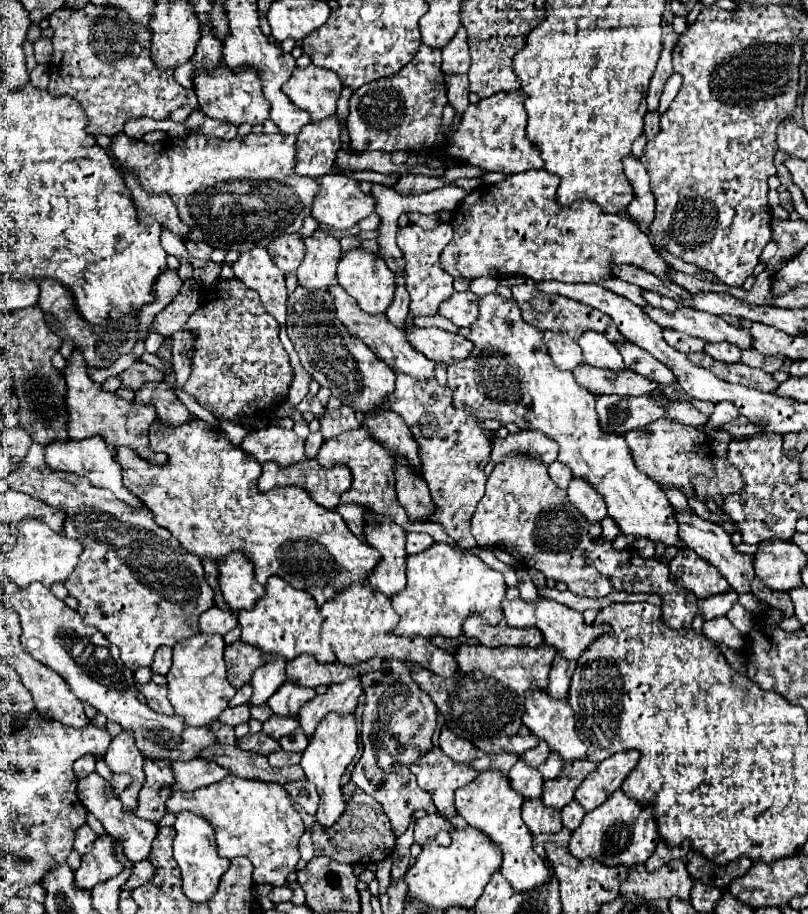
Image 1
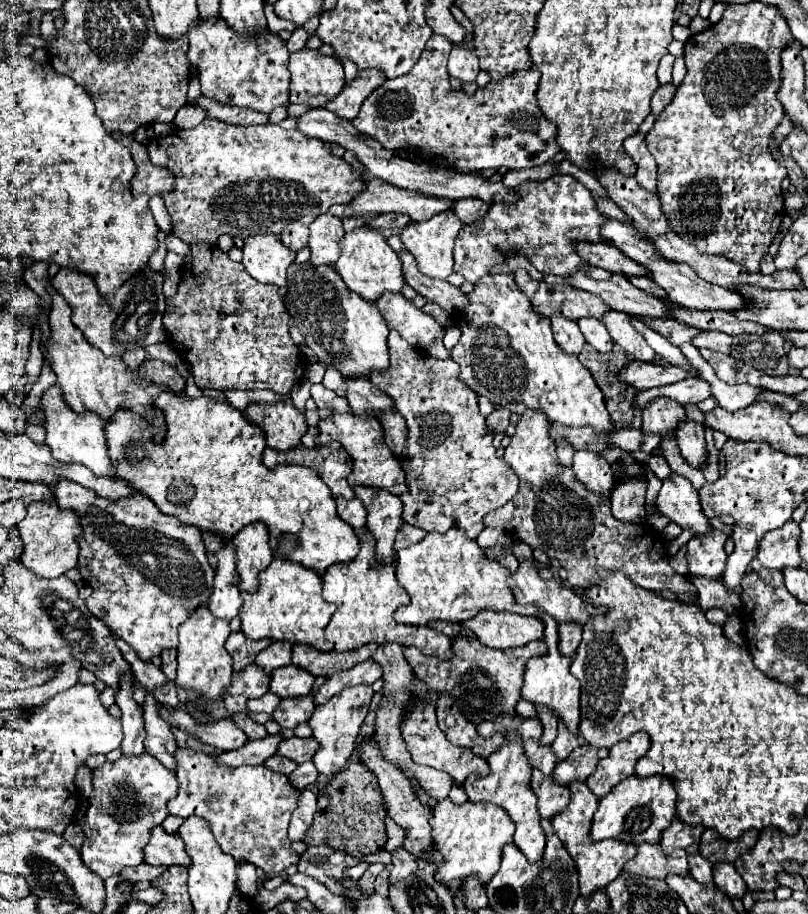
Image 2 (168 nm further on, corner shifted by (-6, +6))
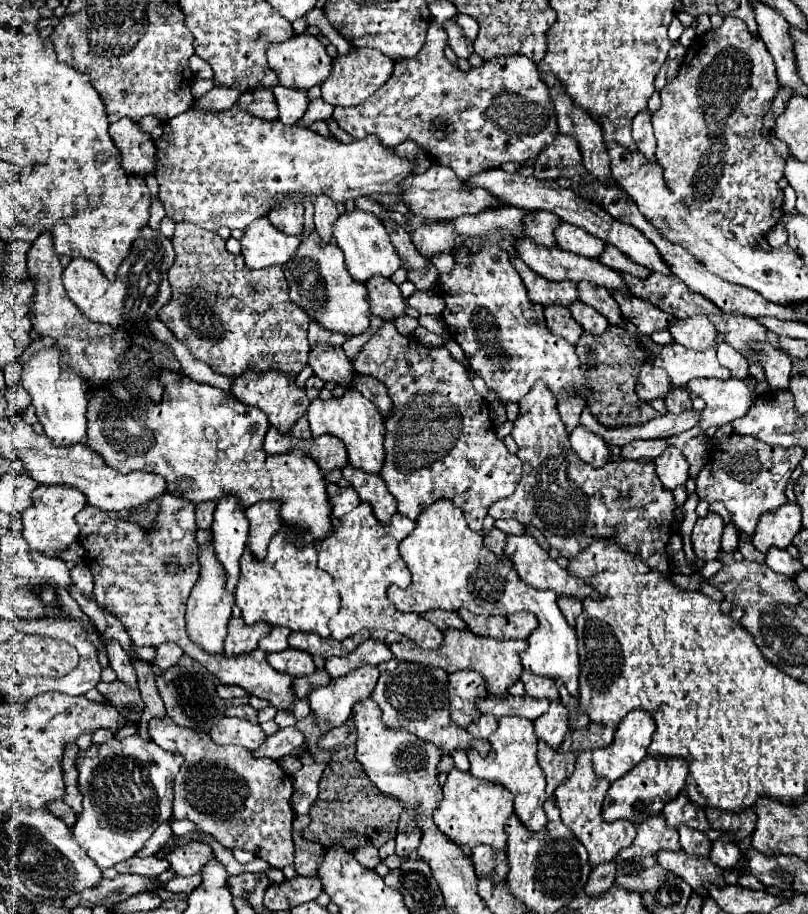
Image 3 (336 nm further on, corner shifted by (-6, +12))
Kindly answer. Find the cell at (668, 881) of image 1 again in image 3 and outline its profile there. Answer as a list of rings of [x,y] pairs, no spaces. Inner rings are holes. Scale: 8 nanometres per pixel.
[[[662,814],[648,818],[636,830],[638,830],[638,834],[636,834],[634,842],[620,852],[620,856],[624,860],[636,858],[636,856],[656,856],[660,850],[670,850],[670,852],[680,850],[678,832],[674,828],[666,826],[666,820]]]

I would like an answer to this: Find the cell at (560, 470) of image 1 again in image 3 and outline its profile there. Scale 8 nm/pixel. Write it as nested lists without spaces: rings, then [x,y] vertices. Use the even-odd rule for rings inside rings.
[[[572,394],[562,396],[558,400],[558,412],[560,412],[560,418],[562,418],[568,434],[572,432],[572,428],[576,428],[580,424],[580,412],[584,410],[584,406],[586,406],[586,402],[584,400],[578,400]]]

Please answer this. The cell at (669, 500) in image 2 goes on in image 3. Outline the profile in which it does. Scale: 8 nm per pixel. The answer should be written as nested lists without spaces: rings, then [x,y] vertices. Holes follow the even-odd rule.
[[[668,448],[660,458],[656,458],[656,474],[664,488],[674,490],[688,480],[688,462],[680,450]]]

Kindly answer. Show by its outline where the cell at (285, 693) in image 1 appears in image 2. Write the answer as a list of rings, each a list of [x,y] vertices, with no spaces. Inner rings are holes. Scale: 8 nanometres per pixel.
[[[288,664],[288,666],[282,666],[272,672],[270,690],[274,694],[278,694],[280,698],[296,698],[296,696],[308,694],[312,684],[314,684],[312,674],[308,674],[306,670],[294,666],[294,664]]]

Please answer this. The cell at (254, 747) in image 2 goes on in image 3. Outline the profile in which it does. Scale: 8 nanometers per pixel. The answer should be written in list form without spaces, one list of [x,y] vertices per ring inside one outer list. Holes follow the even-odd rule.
[[[290,726],[290,728],[280,728],[276,734],[268,736],[264,740],[264,744],[260,748],[256,748],[256,752],[252,752],[252,756],[256,758],[272,758],[272,760],[278,760],[282,756],[288,756],[294,748],[300,748],[304,742],[304,736],[298,728]]]

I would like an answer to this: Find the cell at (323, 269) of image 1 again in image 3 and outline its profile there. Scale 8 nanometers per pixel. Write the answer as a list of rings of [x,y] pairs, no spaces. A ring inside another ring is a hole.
[[[318,196],[314,204],[314,224],[316,224],[316,234],[324,242],[332,242],[332,230],[334,230],[334,222],[338,220],[338,216],[340,214],[334,202],[326,196]]]

